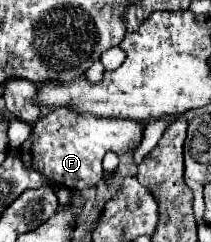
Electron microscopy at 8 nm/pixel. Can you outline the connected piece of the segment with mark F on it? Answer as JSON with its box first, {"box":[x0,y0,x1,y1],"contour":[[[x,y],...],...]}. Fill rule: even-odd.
{"box":[21,107,143,189],"contour":[[[59,107],[43,115],[31,131],[31,137],[21,145],[23,165],[43,173],[49,181],[69,189],[89,189],[101,181],[101,161],[107,151],[119,157],[137,149],[143,141],[143,127],[137,121],[99,119],[99,117],[73,117],[69,109]]]}

